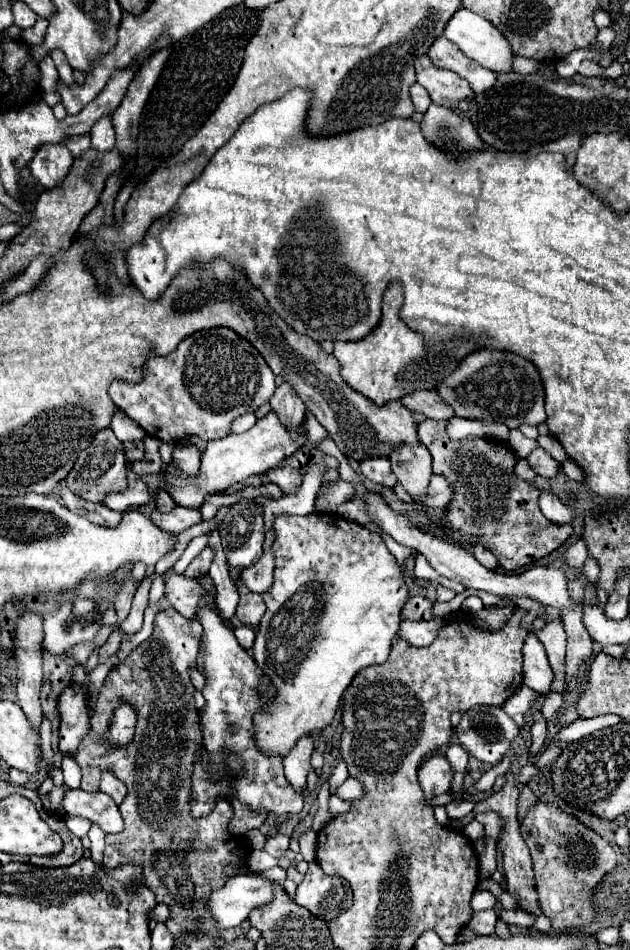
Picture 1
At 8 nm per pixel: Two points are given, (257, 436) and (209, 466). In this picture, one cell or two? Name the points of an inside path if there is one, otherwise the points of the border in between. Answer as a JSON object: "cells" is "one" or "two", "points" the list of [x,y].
{"cells":"one","points":[[216,461]]}

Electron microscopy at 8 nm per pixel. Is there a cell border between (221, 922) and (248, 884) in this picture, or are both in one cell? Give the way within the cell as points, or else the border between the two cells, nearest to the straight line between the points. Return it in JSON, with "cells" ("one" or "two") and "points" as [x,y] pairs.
{"cells":"one","points":[[231,911],[239,892]]}

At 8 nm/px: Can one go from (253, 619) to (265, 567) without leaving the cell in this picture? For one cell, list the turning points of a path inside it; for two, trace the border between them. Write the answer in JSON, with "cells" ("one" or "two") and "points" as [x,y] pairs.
{"cells":"two","points":[[243,568],[243,571],[239,574],[239,580],[241,581],[241,584],[244,584],[250,591],[262,595]]}

